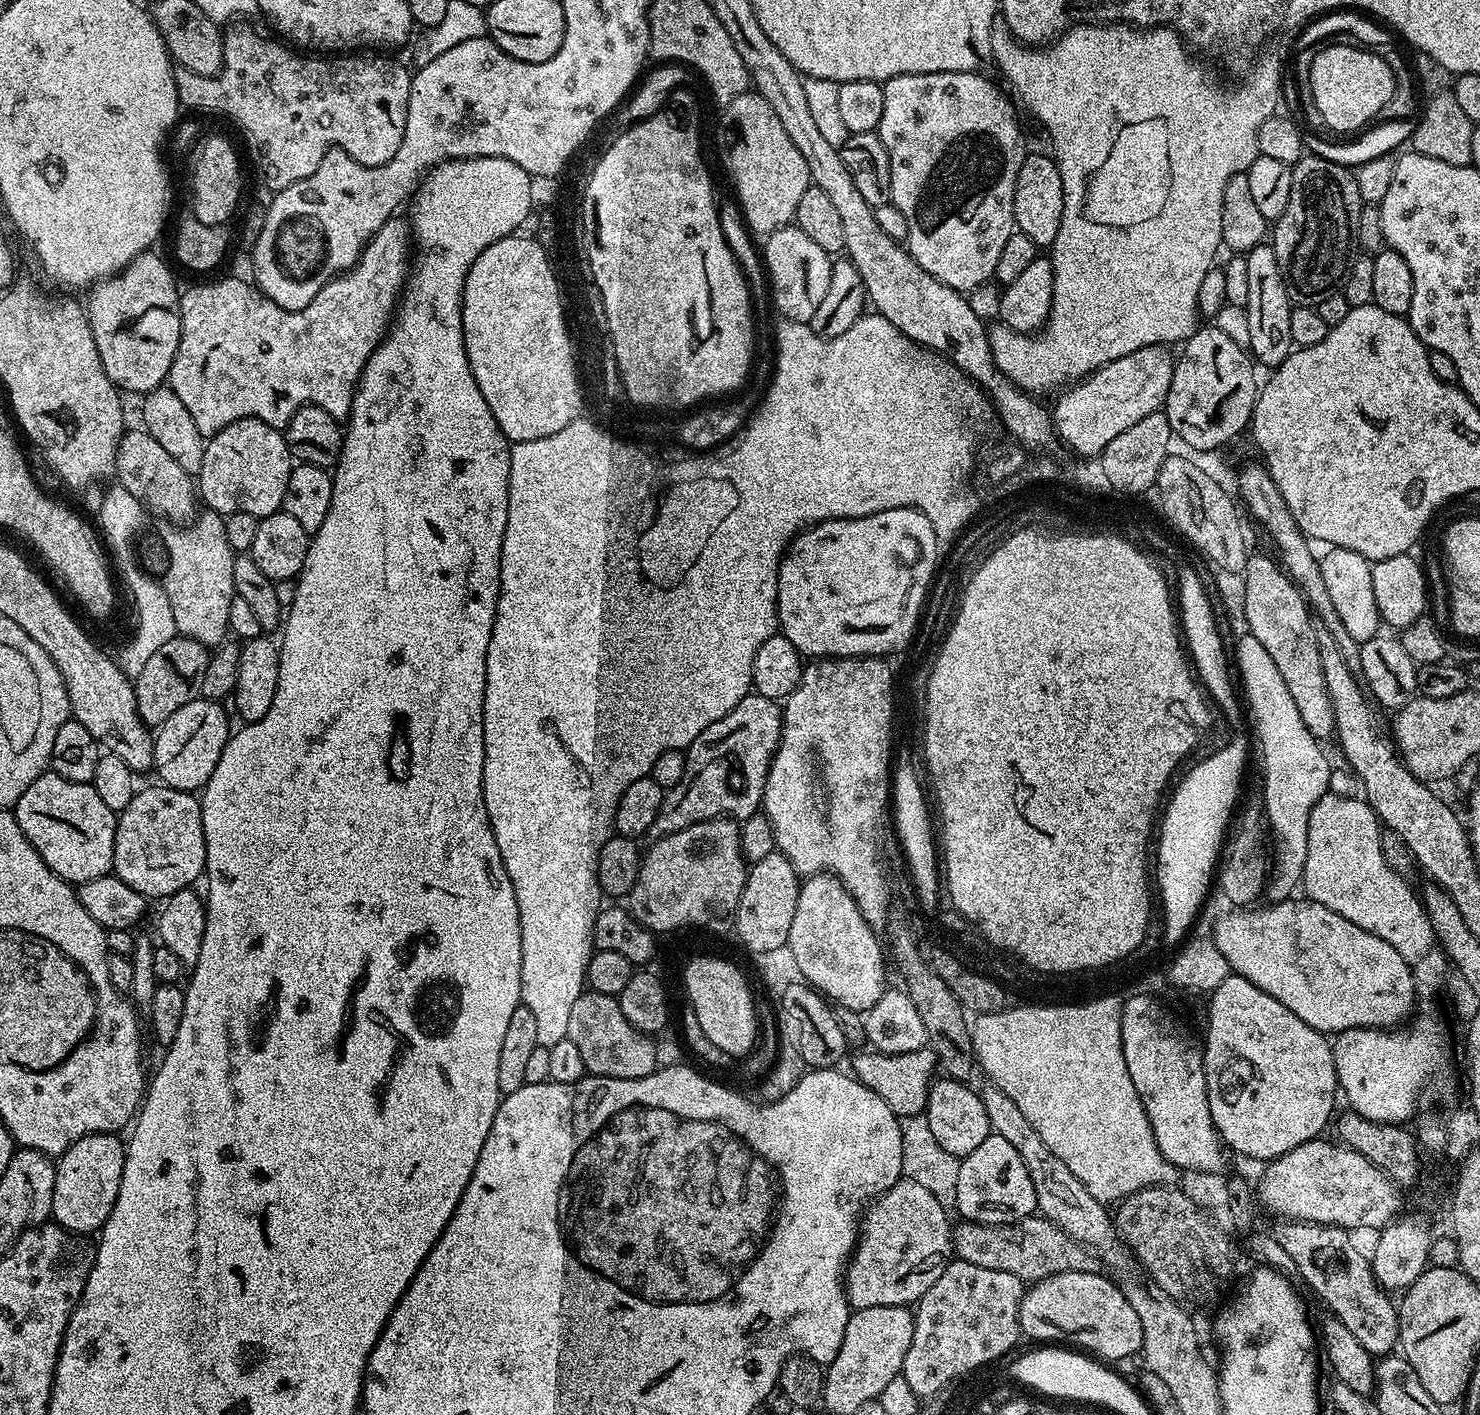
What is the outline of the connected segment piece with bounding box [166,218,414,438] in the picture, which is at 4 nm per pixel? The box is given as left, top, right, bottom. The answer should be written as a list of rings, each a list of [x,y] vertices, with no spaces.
[[[393,218],[376,231],[375,236],[364,246],[363,252],[360,254],[358,263],[354,267],[348,269],[347,272],[331,280],[326,286],[322,286],[322,290],[318,290],[318,294],[314,298],[314,302],[310,302],[302,310],[291,312],[282,306],[278,306],[272,299],[260,291],[255,283],[244,280],[216,280],[213,284],[196,284],[193,288],[184,288],[180,293],[180,341],[178,342],[178,350],[172,359],[172,365],[168,371],[166,381],[167,387],[174,390],[174,394],[178,394],[178,398],[185,404],[190,418],[194,418],[194,423],[198,425],[198,430],[205,436],[210,438],[214,434],[218,434],[226,426],[230,426],[230,422],[241,420],[242,418],[258,418],[262,422],[266,422],[270,426],[284,430],[288,427],[291,418],[300,407],[313,404],[326,410],[327,414],[333,416],[336,421],[347,421],[350,410],[352,409],[352,399],[356,393],[356,384],[360,380],[362,370],[366,366],[366,362],[370,358],[370,354],[374,354],[374,350],[380,345],[384,339],[390,325],[394,320],[394,313],[398,307],[398,301],[406,287],[406,281],[410,275],[410,257],[414,252],[414,237],[410,231],[410,224],[407,219]]]

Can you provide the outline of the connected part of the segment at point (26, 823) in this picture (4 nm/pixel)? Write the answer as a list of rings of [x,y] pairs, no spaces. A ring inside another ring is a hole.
[[[49,770],[32,783],[30,790],[26,790],[22,798],[18,798],[14,805],[14,815],[18,826],[22,826],[22,834],[26,834],[30,846],[38,850],[42,862],[46,862],[46,866],[55,876],[62,877],[73,886],[79,886],[112,872],[117,813],[112,812],[110,806],[102,802],[102,798],[98,798],[98,790],[94,790],[91,784],[70,782]]]

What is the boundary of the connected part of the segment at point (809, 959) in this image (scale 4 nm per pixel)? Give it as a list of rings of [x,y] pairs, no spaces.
[[[817,874],[801,883],[787,946],[794,952],[801,977],[833,1005],[863,1014],[886,991],[886,952],[880,949],[881,937],[872,932],[873,925],[866,922],[852,895],[835,876]]]

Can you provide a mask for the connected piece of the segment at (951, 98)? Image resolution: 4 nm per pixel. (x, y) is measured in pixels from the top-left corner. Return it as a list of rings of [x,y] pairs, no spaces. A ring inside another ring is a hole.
[[[935,72],[934,74],[902,74],[883,81],[886,103],[882,109],[882,122],[878,134],[888,151],[890,158],[890,190],[891,204],[898,206],[902,214],[906,214],[908,253],[926,270],[926,274],[934,274],[938,282],[946,282],[954,290],[969,293],[980,284],[989,283],[995,277],[998,257],[1006,246],[1006,238],[1016,228],[1014,218],[1014,186],[1018,182],[1018,170],[1022,170],[1022,162],[1026,155],[1024,149],[1024,132],[1020,129],[1020,120],[1016,117],[1017,105],[1008,101],[1009,93],[999,88],[992,80],[987,80],[980,72]]]

